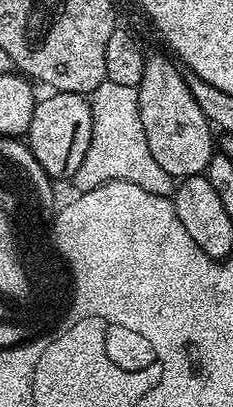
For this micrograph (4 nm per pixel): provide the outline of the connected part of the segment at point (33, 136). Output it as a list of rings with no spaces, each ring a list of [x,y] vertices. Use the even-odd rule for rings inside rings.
[[[54,91],[45,95],[49,96],[42,95],[35,106],[35,114],[31,118],[31,126],[27,133],[27,143],[39,166],[43,166],[51,181],[69,182],[83,163],[87,146],[91,146],[91,106],[89,100],[79,92]]]

